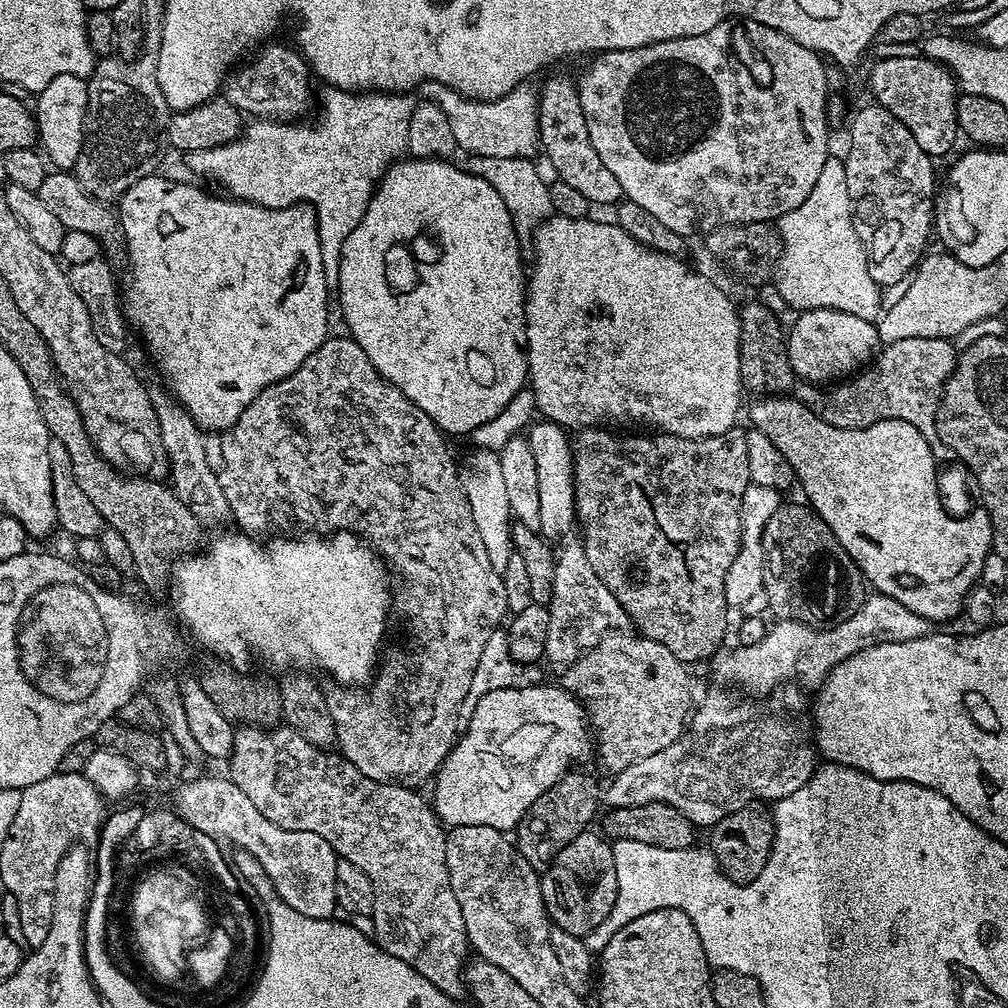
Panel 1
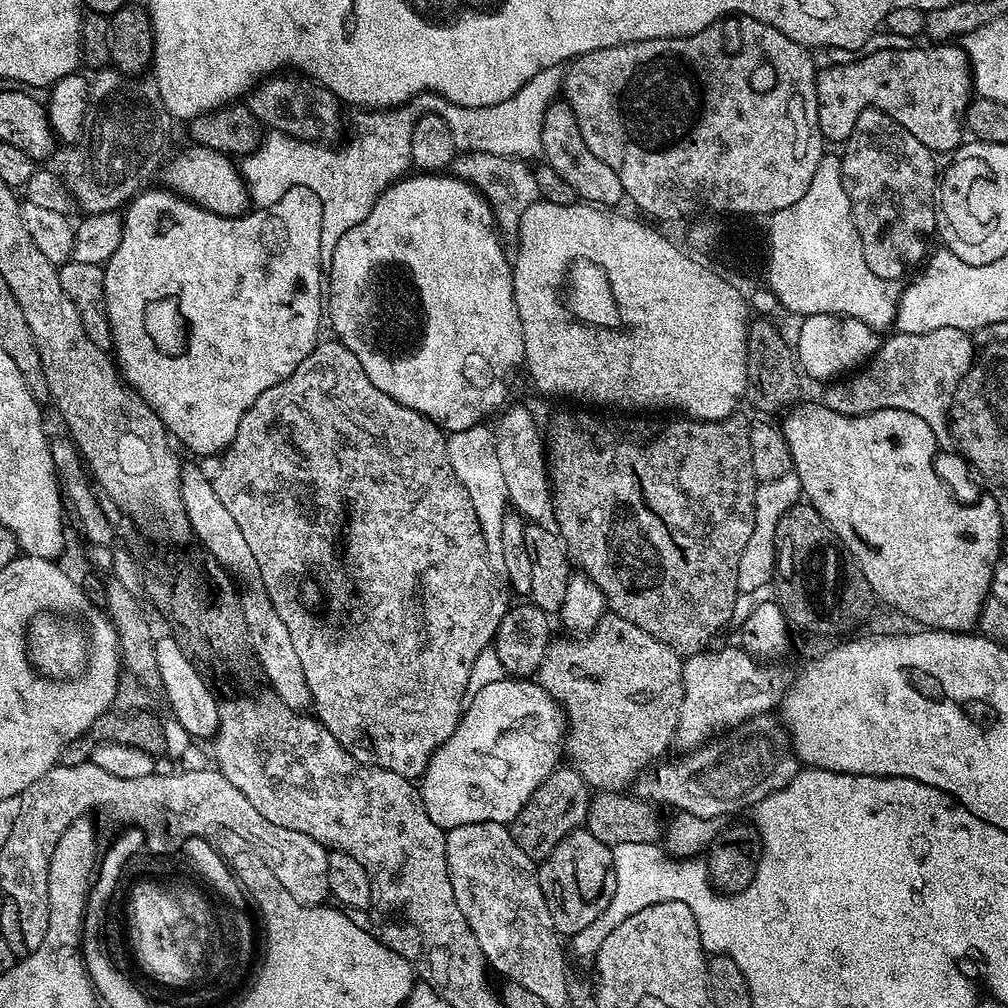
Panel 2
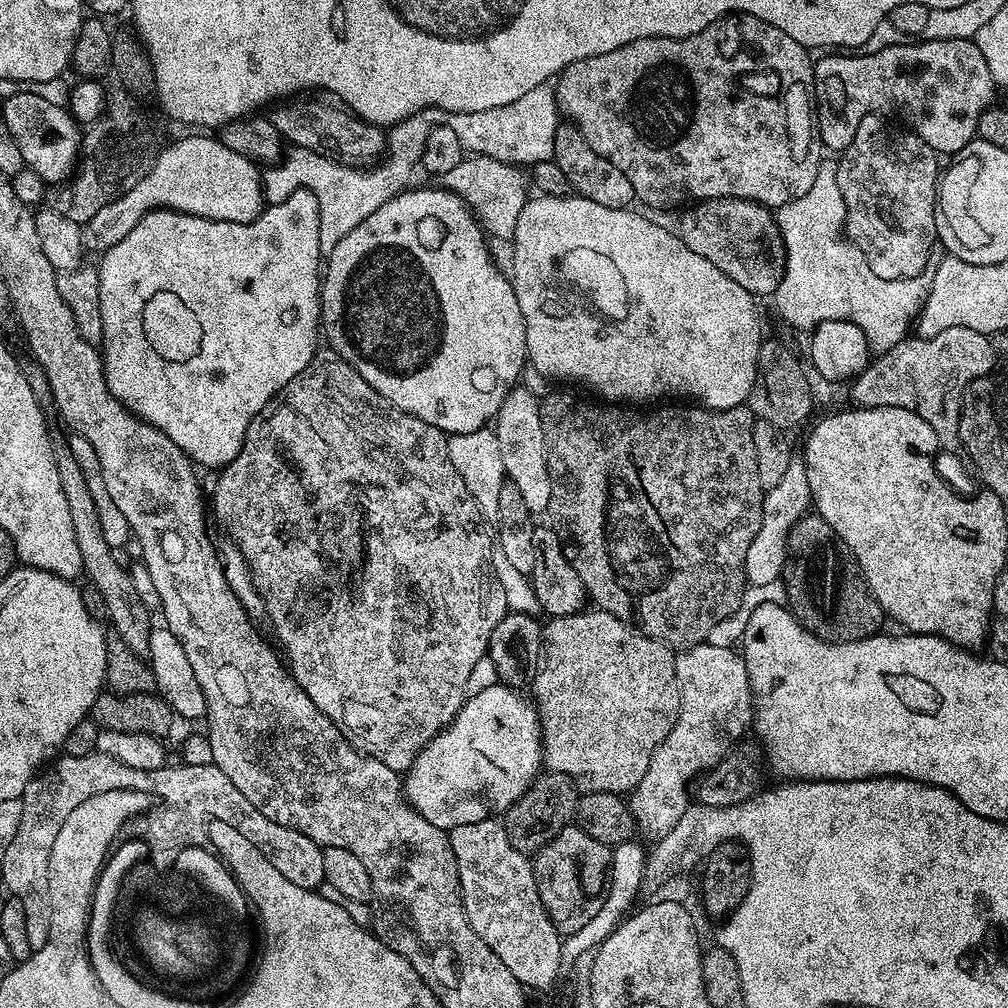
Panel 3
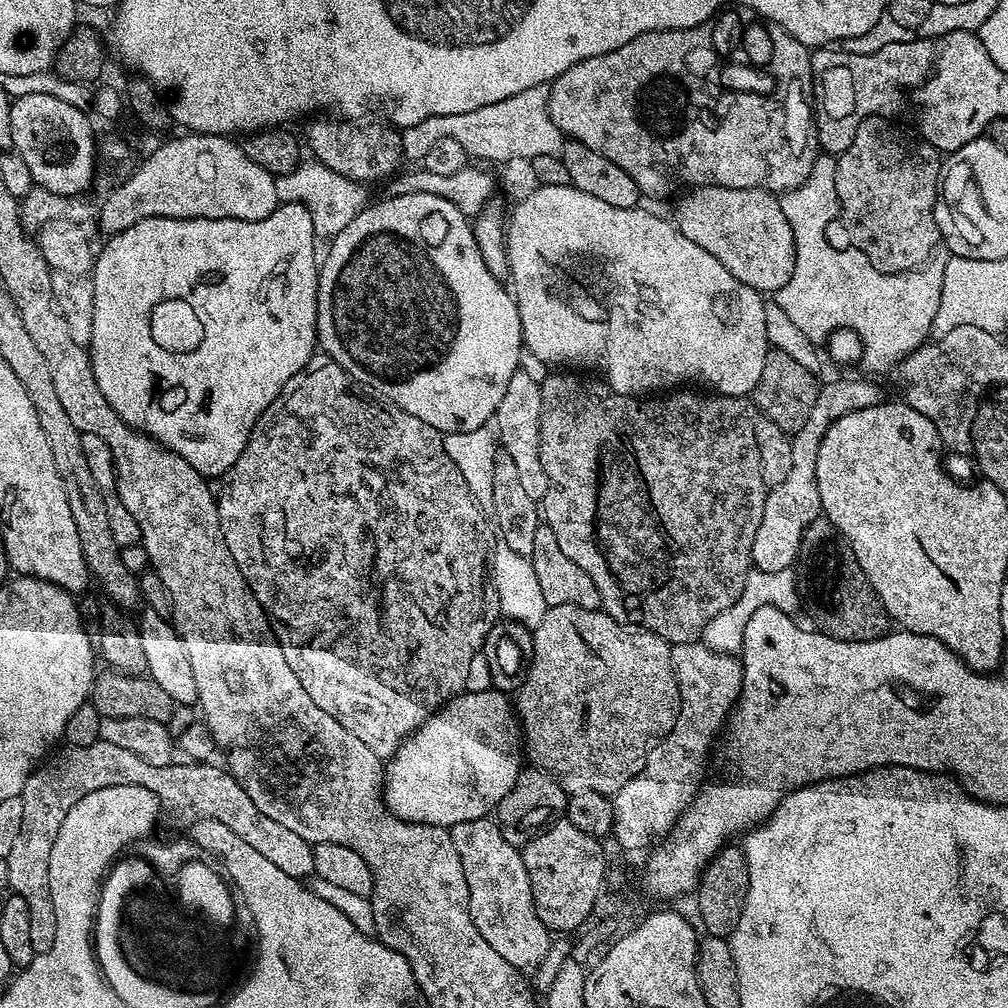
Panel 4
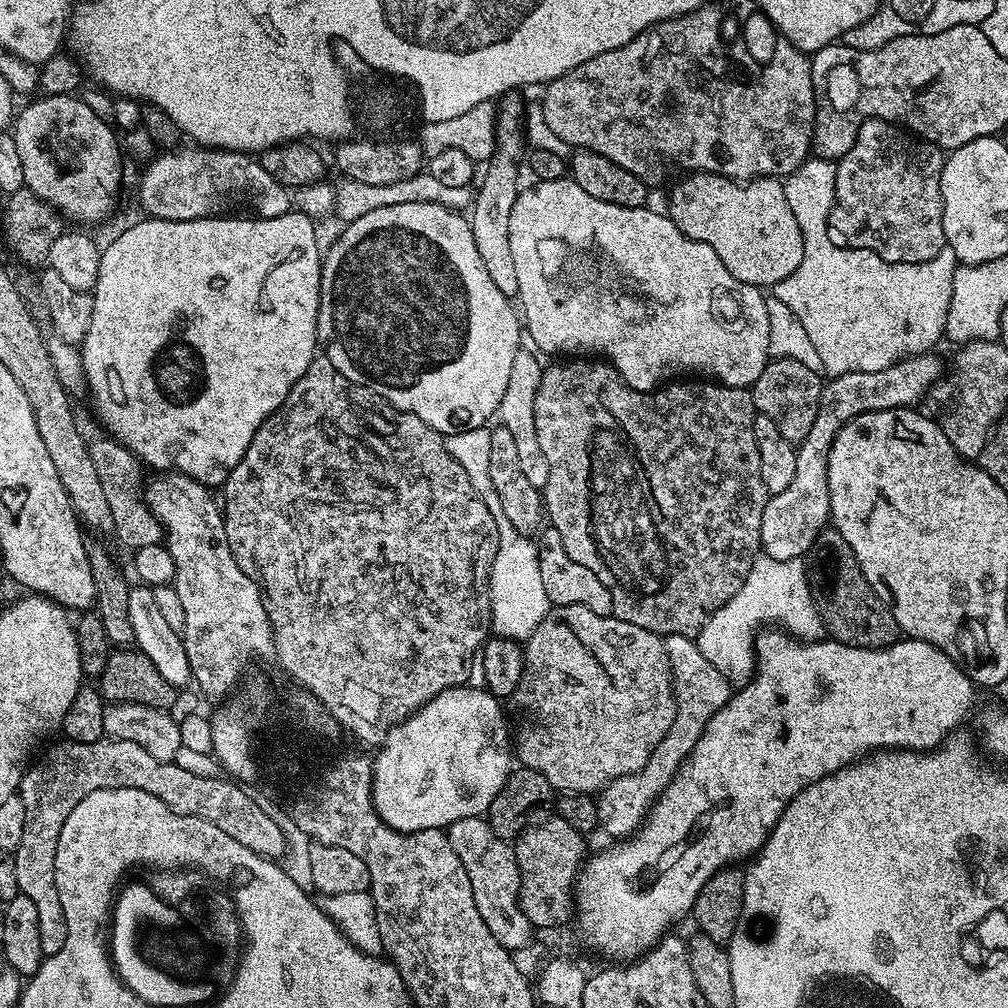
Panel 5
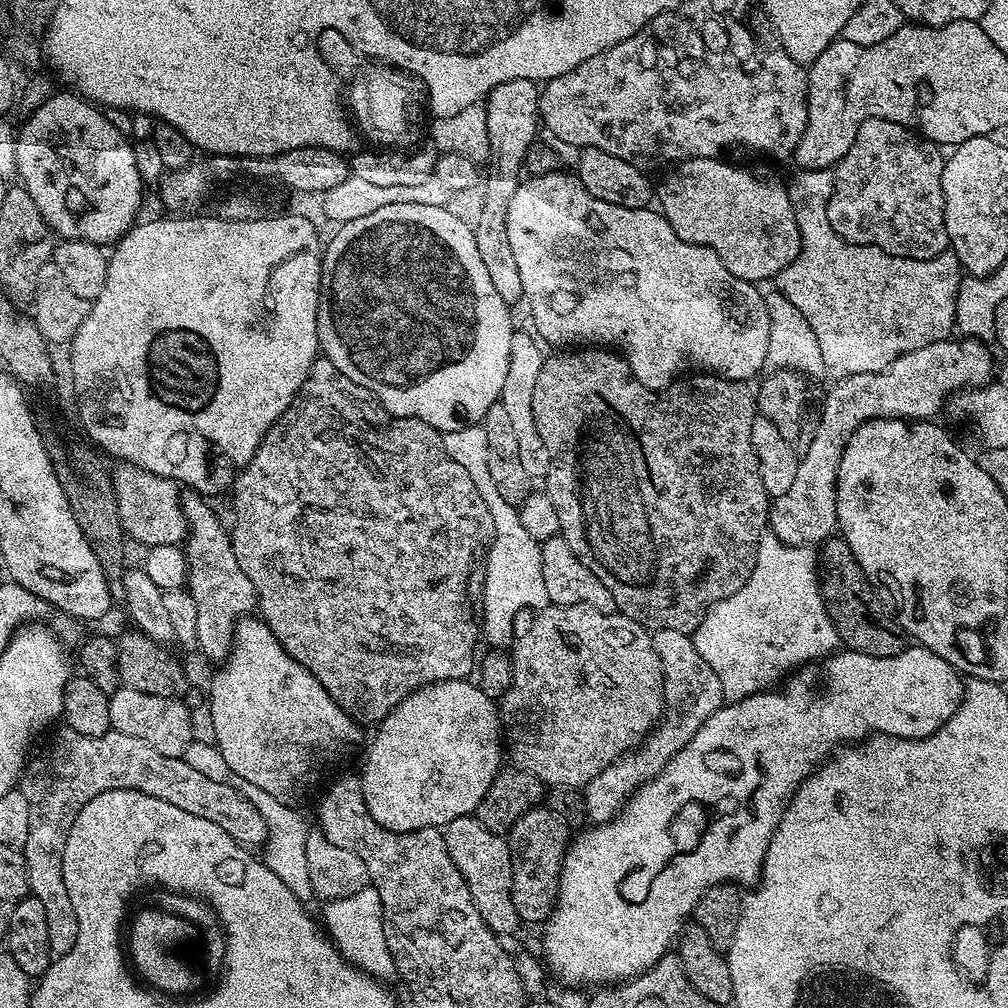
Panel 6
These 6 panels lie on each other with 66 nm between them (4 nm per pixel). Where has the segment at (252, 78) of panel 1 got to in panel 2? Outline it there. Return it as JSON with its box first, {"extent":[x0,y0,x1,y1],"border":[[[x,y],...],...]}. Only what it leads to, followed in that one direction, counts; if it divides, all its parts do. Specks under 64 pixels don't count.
{"extent":[246,74,341,142],"border":[[[272,74],[252,89],[246,103],[265,129],[284,132],[299,140],[332,142],[340,132],[341,101],[304,74]]]}

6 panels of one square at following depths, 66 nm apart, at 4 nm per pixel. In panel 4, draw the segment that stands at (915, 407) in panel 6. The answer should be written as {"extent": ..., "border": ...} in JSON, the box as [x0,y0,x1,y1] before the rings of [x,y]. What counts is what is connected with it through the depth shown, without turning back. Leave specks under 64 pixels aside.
{"extent":[752,379,881,572],"border":[[[864,379],[868,380],[832,380],[829,384],[821,383],[814,398],[814,406],[810,409],[810,415],[806,418],[802,430],[791,433],[790,474],[786,474],[786,482],[771,485],[766,506],[762,510],[758,534],[754,534],[752,567],[755,571],[782,572],[791,569],[796,563],[797,556],[801,555],[800,543],[804,540],[804,531],[807,533],[812,523],[822,516],[816,481],[816,463],[818,446],[822,444],[826,430],[838,418],[854,410],[866,410],[881,403],[880,388],[872,381],[875,379]]]}

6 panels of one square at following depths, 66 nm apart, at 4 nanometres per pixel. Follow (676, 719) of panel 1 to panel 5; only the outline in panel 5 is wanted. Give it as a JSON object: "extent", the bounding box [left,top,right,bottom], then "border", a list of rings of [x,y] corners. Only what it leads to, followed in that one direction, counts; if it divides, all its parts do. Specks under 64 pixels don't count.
{"extent":[510,606,675,794],"border":[[[586,606],[553,607],[524,644],[522,682],[510,698],[514,756],[523,767],[538,770],[557,793],[596,794],[611,780],[623,781],[626,774],[646,766],[658,742],[666,738],[675,713],[670,658],[661,637],[617,616],[594,614]]]}

